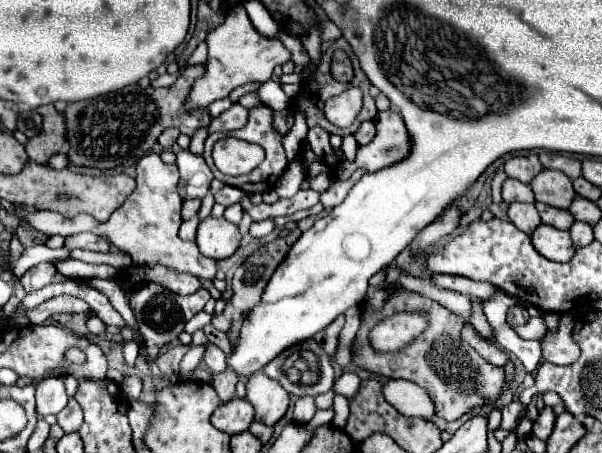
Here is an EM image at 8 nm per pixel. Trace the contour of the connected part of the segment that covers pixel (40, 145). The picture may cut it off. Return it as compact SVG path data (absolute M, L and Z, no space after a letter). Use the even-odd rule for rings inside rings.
M53 104L49 106L39 106L35 112L39 112L45 120L45 128L39 136L31 138L27 144L25 144L25 150L29 154L31 160L35 162L47 162L51 156L59 154L67 142L65 134L67 134L67 128L65 128L65 116L59 114L55 110Z

